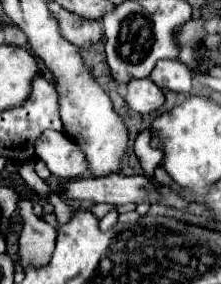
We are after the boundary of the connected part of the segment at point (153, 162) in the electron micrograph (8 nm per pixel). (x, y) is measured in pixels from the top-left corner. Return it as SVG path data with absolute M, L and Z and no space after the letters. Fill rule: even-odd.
M143 129L135 141L135 153L137 159L145 171L145 177L153 177L153 169L161 163L163 151L159 147L151 145L151 129Z

